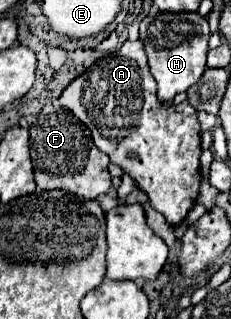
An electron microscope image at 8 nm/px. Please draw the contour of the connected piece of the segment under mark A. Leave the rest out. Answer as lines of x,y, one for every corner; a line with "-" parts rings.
125,42
119,50
97,60
63,90
59,102
91,130
95,146
135,180
137,188
141,188
149,196
149,204
157,212
161,212
169,224
175,226
187,216
197,200
201,184
201,126
197,124
197,112
193,106
189,106
189,102
165,106
157,100
155,80
149,72
147,54
141,42

